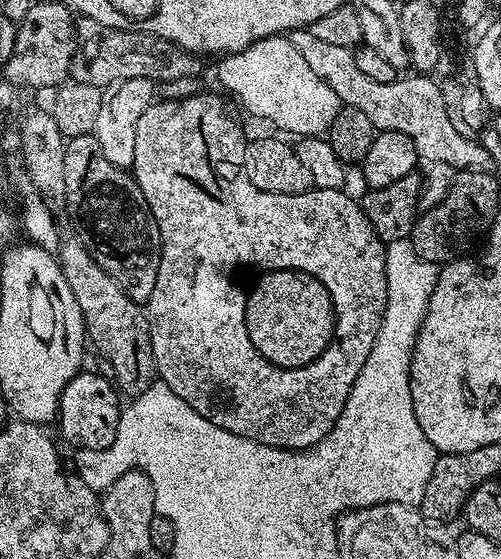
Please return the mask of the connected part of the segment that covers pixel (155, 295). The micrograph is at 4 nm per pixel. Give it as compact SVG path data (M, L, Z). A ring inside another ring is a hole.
M199 93L184 100L170 100L151 103L150 108L140 117L136 125L136 157L132 174L142 196L150 209L150 216L158 226L162 238L162 260L156 273L156 286L152 289L152 297L144 305L150 340L152 341L152 357L157 378L176 393L200 417L212 421L212 425L220 425L220 429L228 429L228 433L236 433L240 437L248 437L273 447L287 447L289 451L303 451L305 447L316 445L336 425L344 405L348 401L348 393L352 393L352 385L356 385L356 377L360 377L360 369L364 369L364 361L368 361L368 353L372 353L372 341L376 341L376 333L380 333L380 321L384 317L384 309L388 301L388 285L386 284L386 244L372 229L368 217L362 211L362 204L357 198L353 199L342 189L324 189L314 187L304 193L289 195L288 193L268 193L256 189L248 177L245 164L248 139L242 136L238 123L226 112L222 104L223 96ZM267 271L303 271L305 275L316 277L328 289L330 300L334 306L334 338L330 340L324 353L303 367L277 367L270 363L252 345L246 328L246 297L248 283L242 280L242 275L253 276L255 273Z

